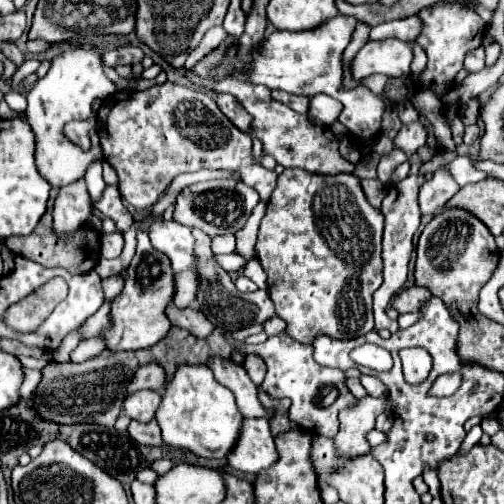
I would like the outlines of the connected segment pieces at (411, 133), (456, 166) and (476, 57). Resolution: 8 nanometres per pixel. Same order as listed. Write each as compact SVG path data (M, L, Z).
M420 120L404 124L398 132L398 136L394 138L394 148L404 150L408 156L412 156L420 146L424 146L428 140L428 130L424 128L424 124Z
M456 156L450 164L446 164L446 170L450 172L450 176L452 176L460 186L464 186L464 184L468 184L468 182L478 182L478 180L482 180L482 178L486 176L484 172L476 170L466 156Z
M478 48L478 50L474 50L474 52L468 52L466 54L466 62L464 62L464 68L468 70L468 72L478 72L478 70L482 70L482 58L484 56L484 50L482 48Z

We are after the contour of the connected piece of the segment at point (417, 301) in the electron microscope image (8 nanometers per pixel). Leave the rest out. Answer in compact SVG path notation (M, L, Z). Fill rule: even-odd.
M418 286L406 288L406 290L402 290L402 292L392 300L392 308L394 308L398 314L418 312L418 308L422 306L422 300L426 300L428 294L430 294L430 292L426 292L426 288L418 288Z

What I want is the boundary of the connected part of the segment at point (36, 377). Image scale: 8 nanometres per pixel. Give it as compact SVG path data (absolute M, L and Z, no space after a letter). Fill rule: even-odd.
M24 368L24 384L22 384L22 388L20 388L20 394L22 394L22 398L26 398L26 400L30 400L32 396L34 396L34 392L36 392L36 386L40 384L40 370L28 370L28 368Z

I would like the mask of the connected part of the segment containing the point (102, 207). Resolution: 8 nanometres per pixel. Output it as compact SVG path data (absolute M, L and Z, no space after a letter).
M108 186L102 200L93 203L98 210L100 210L104 215L111 218L118 229L126 232L130 229L134 222L134 217L132 214L124 208L122 204L122 196L118 192L118 188L114 186Z

